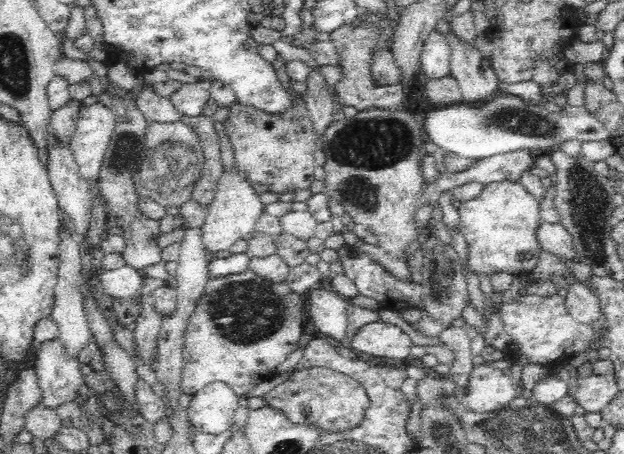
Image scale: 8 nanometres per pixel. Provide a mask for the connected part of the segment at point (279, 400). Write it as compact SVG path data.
M328 367L298 369L292 375L263 395L265 403L285 414L293 424L307 424L323 432L342 432L357 427L370 406L366 389L350 375Z

